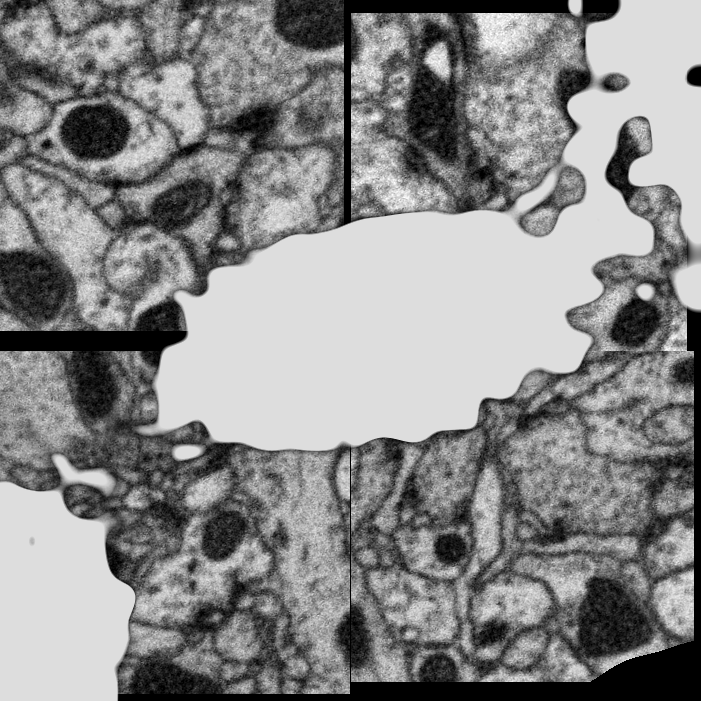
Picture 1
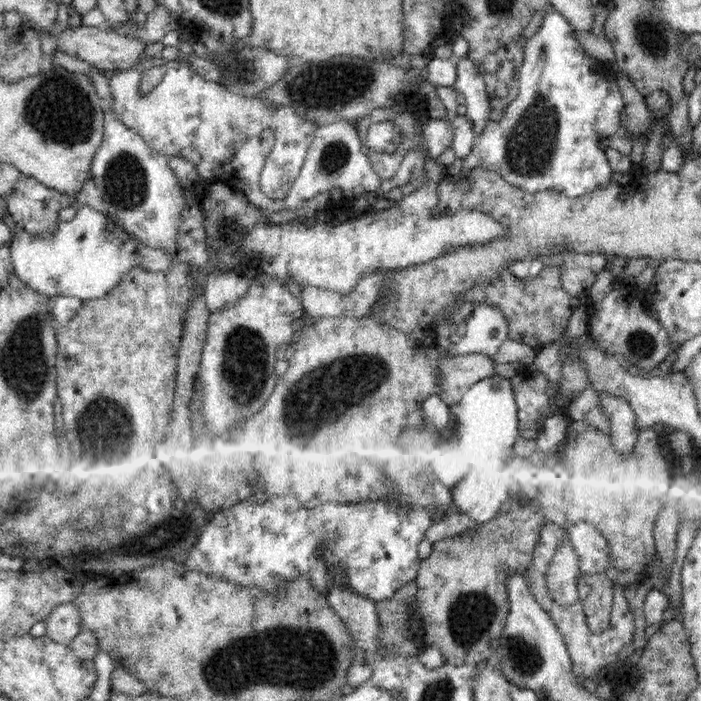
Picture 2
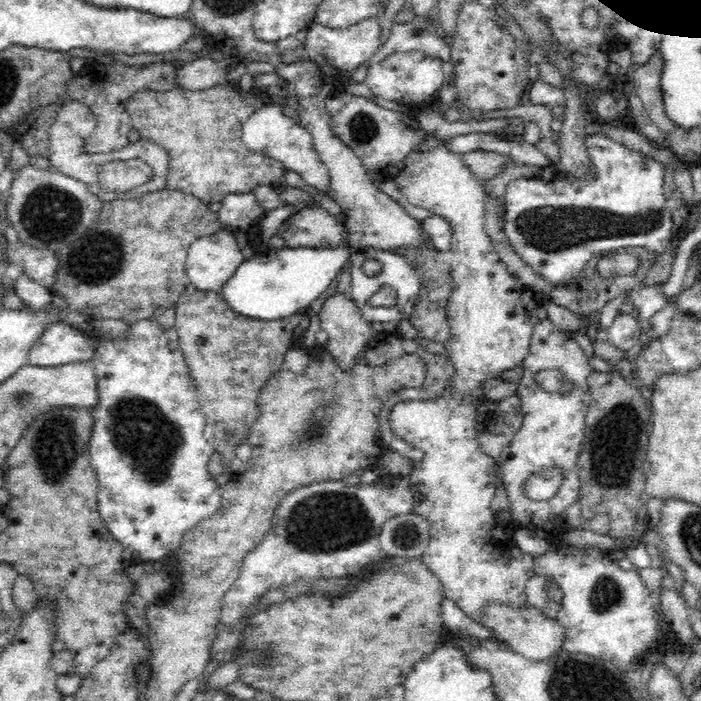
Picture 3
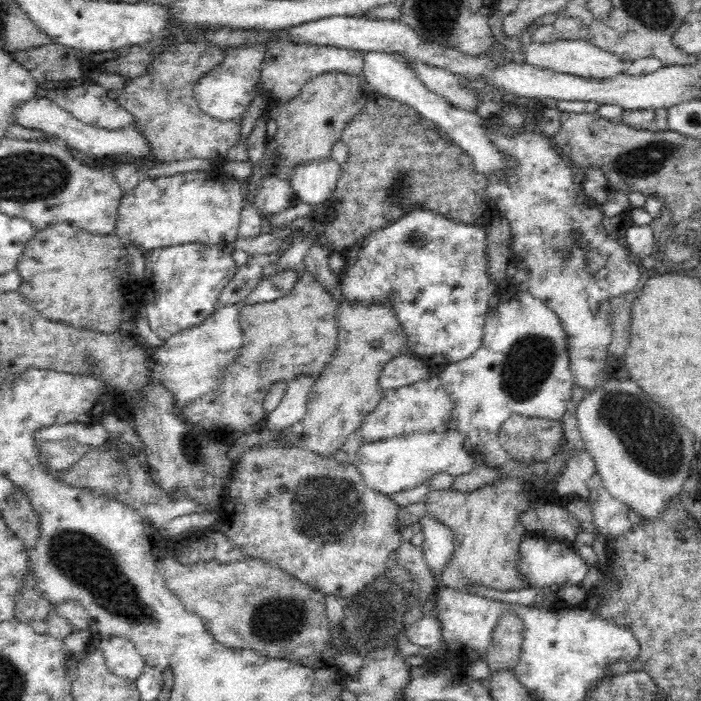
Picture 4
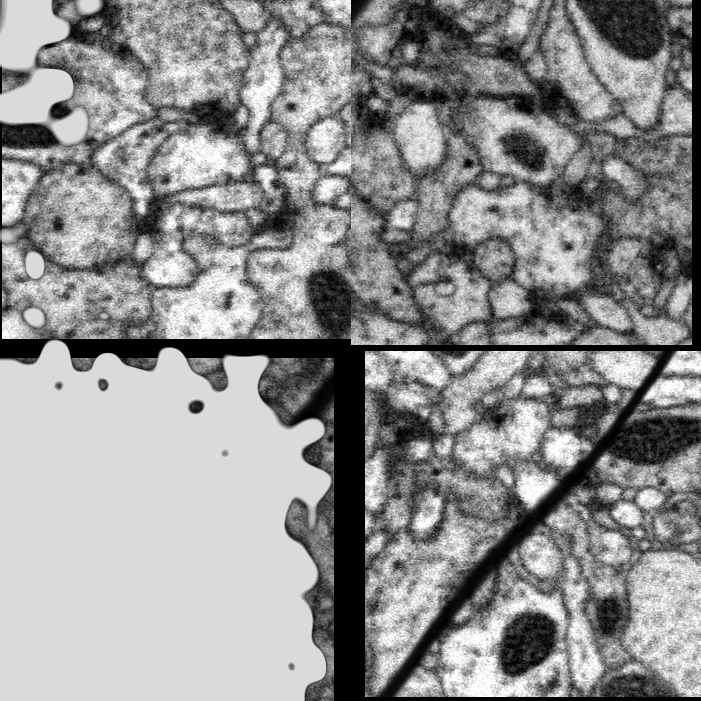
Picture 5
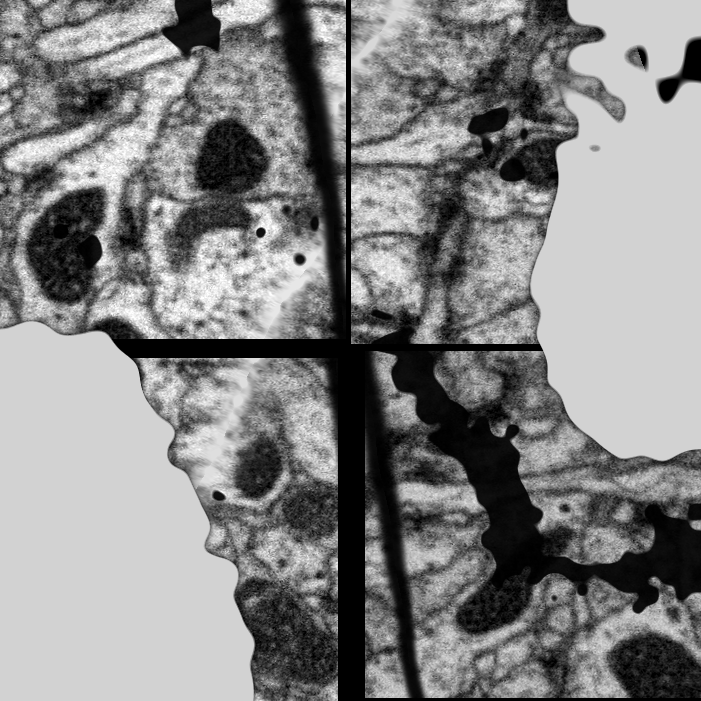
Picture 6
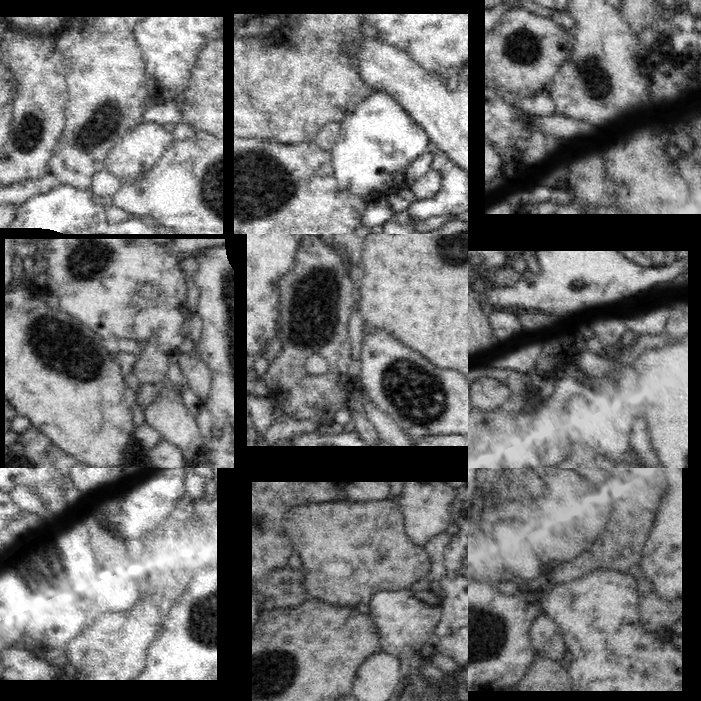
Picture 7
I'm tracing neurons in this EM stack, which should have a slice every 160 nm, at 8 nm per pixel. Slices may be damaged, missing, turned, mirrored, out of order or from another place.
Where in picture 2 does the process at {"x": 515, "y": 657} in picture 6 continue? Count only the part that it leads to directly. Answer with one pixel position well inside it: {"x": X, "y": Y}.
{"x": 62, "y": 625}

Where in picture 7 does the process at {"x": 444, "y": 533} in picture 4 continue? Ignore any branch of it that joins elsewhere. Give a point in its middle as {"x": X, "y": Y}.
{"x": 378, "y": 140}

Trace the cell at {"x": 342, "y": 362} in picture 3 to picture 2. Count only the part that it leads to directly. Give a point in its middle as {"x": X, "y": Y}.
{"x": 457, "y": 372}

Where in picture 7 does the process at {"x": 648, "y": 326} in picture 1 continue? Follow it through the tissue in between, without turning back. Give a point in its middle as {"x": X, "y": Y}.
{"x": 297, "y": 663}

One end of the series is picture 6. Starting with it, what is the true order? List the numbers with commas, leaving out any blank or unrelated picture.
6, 4, 5, 1, 2, 3, 7

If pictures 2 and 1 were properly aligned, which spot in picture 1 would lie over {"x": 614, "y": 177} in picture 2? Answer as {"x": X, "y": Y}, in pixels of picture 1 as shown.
{"x": 287, "y": 599}

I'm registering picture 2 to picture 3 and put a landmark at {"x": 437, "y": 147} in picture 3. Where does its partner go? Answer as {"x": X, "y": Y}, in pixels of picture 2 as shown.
{"x": 615, "y": 269}

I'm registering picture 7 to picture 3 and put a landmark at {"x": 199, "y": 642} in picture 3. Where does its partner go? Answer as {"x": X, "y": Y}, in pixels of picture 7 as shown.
{"x": 121, "y": 80}

